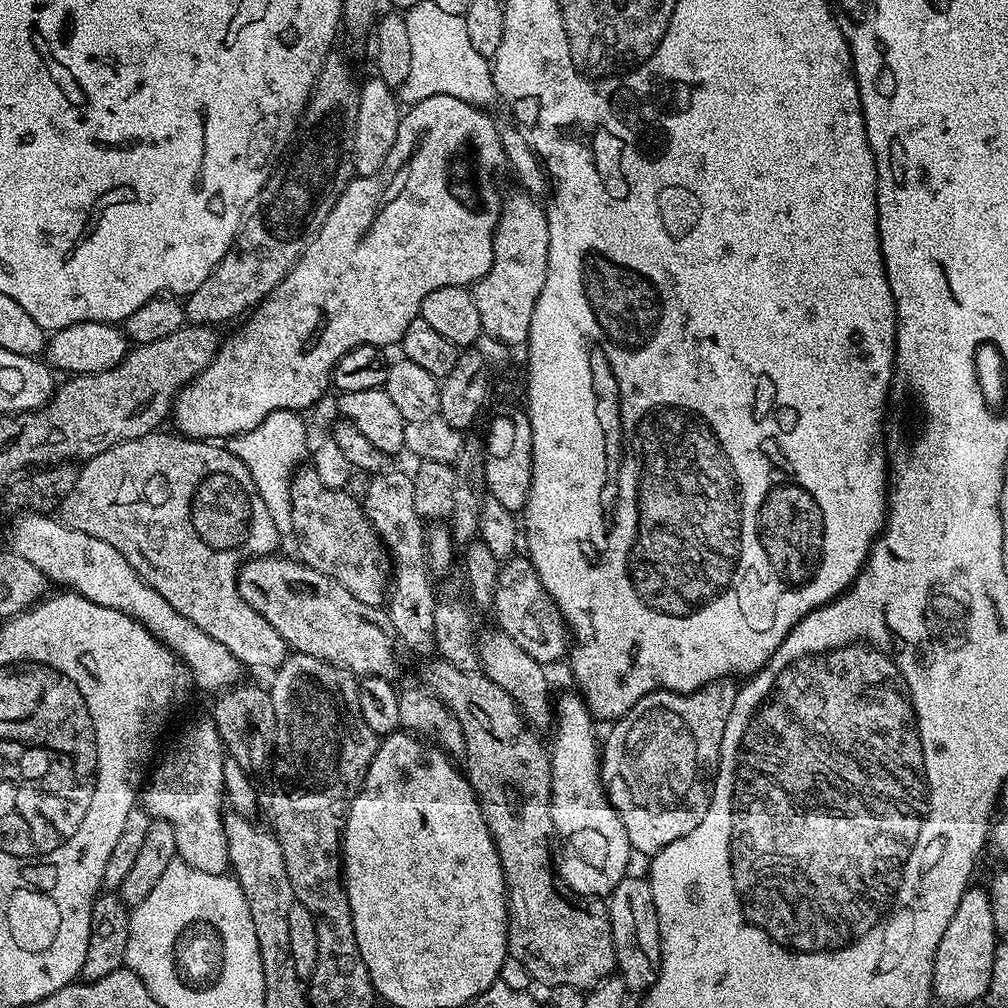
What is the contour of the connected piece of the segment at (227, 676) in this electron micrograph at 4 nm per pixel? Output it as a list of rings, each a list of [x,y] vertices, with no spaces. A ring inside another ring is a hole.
[[[25,511],[12,524],[10,550],[14,554],[26,558],[26,562],[30,562],[30,566],[38,566],[38,570],[42,570],[44,577],[53,585],[60,584],[56,586],[63,586],[65,589],[76,592],[82,598],[86,598],[98,606],[106,606],[110,610],[118,610],[122,614],[134,617],[141,626],[150,630],[150,634],[154,634],[154,638],[161,640],[176,657],[183,660],[192,677],[193,685],[197,689],[205,688],[206,691],[212,692],[211,694],[216,694],[235,685],[241,679],[240,660],[234,658],[234,654],[230,654],[230,650],[226,650],[226,646],[222,646],[222,642],[214,642],[214,638],[210,638],[210,634],[198,630],[198,626],[194,626],[192,622],[182,618],[182,614],[178,614],[178,610],[174,610],[170,606],[170,602],[166,602],[166,598],[162,598],[156,590],[151,588],[132,569],[130,562],[126,562],[126,558],[122,558],[122,554],[118,554],[118,550],[114,550],[114,546],[110,546],[108,542],[102,542],[102,538],[93,538],[91,534],[82,534],[82,530],[74,530],[70,526],[66,526],[64,521],[55,515]]]

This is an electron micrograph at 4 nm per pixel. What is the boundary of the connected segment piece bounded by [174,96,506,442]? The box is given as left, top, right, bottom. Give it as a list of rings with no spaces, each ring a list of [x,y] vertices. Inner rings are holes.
[[[434,96],[418,101],[411,105],[401,115],[398,126],[398,138],[394,138],[394,146],[390,146],[390,154],[386,154],[386,162],[374,174],[369,176],[356,176],[342,190],[342,194],[336,198],[334,210],[326,218],[326,222],[320,227],[316,235],[308,243],[308,248],[297,258],[296,264],[278,282],[277,286],[265,297],[251,312],[243,317],[241,326],[237,332],[232,332],[223,337],[220,349],[216,351],[216,357],[191,380],[185,388],[176,396],[174,405],[174,420],[176,416],[175,431],[181,436],[194,440],[207,440],[220,442],[225,438],[240,435],[246,430],[254,430],[262,418],[278,410],[290,410],[300,412],[311,404],[316,404],[324,396],[324,391],[329,391],[332,371],[342,358],[350,350],[354,350],[363,344],[377,346],[399,345],[400,339],[406,334],[406,326],[417,319],[420,307],[426,298],[434,290],[442,290],[442,286],[458,286],[459,288],[471,286],[481,280],[490,270],[492,255],[494,254],[494,234],[500,221],[500,209],[502,207],[502,195],[496,185],[496,179],[500,176],[500,167],[504,168],[506,161],[502,143],[498,138],[496,129],[497,121],[487,116],[489,114],[483,107],[476,107],[470,102],[464,102],[461,98],[448,96]]]

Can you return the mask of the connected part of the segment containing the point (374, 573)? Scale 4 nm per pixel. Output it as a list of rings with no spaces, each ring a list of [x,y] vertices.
[[[311,468],[299,469],[290,486],[292,536],[296,538],[300,562],[334,578],[360,602],[379,607],[390,582],[391,557],[373,530],[361,501],[345,489],[325,487]]]

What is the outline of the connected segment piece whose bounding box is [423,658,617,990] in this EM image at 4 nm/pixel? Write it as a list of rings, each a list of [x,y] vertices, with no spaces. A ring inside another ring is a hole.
[[[439,658],[433,659],[433,664],[428,664],[424,668],[424,680],[429,692],[443,702],[450,711],[458,718],[458,722],[462,726],[462,734],[466,738],[466,775],[470,786],[474,790],[474,794],[480,803],[482,814],[486,818],[486,826],[492,835],[492,841],[496,847],[496,853],[500,859],[500,865],[504,871],[504,887],[508,898],[508,955],[518,958],[518,962],[522,962],[522,966],[526,966],[528,973],[532,975],[533,981],[544,983],[544,986],[553,984],[569,984],[575,988],[583,988],[585,990],[593,988],[595,984],[607,976],[613,975],[617,971],[616,967],[616,951],[614,950],[614,942],[612,941],[612,927],[610,926],[610,914],[608,913],[608,905],[603,899],[595,896],[578,896],[571,891],[565,890],[558,883],[557,873],[554,871],[554,852],[548,849],[548,843],[554,840],[552,830],[552,762],[550,759],[549,749],[539,740],[537,733],[533,731],[524,715],[520,712],[520,708],[510,698],[510,694],[506,694],[506,690],[502,690],[502,686],[498,686],[494,682],[490,682],[490,678],[486,678],[484,673],[477,670],[474,672],[460,672],[454,666],[450,666],[450,662]]]

